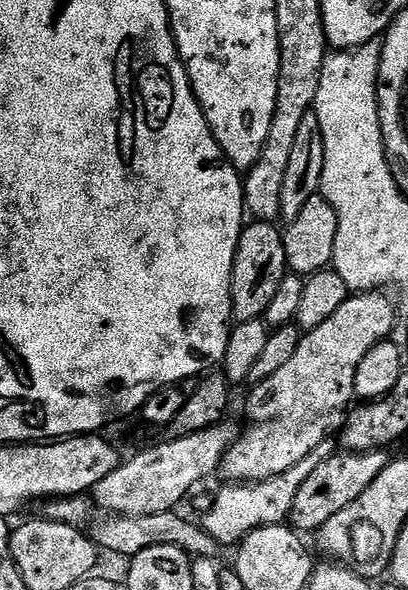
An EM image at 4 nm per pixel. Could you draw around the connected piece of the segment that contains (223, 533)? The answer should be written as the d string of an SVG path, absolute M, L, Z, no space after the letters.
M326 442L315 446L303 462L295 462L291 470L287 470L278 476L272 476L270 480L250 483L248 486L225 486L221 493L213 500L203 520L203 527L209 532L211 538L218 541L221 546L227 544L236 545L238 541L249 535L254 528L260 528L266 524L285 524L289 518L289 512L295 502L295 494L299 494L299 486L307 482L307 477L318 468L327 458L335 455L332 443Z

